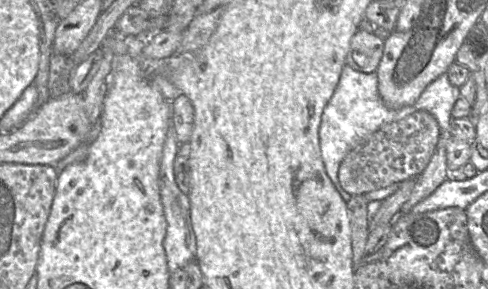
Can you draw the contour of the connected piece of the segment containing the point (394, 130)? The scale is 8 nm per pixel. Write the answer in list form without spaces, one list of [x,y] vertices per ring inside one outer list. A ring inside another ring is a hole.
[[[425,110],[384,125],[362,140],[342,160],[338,170],[341,187],[352,196],[364,195],[393,183],[416,179],[427,167],[440,133],[437,120]]]

